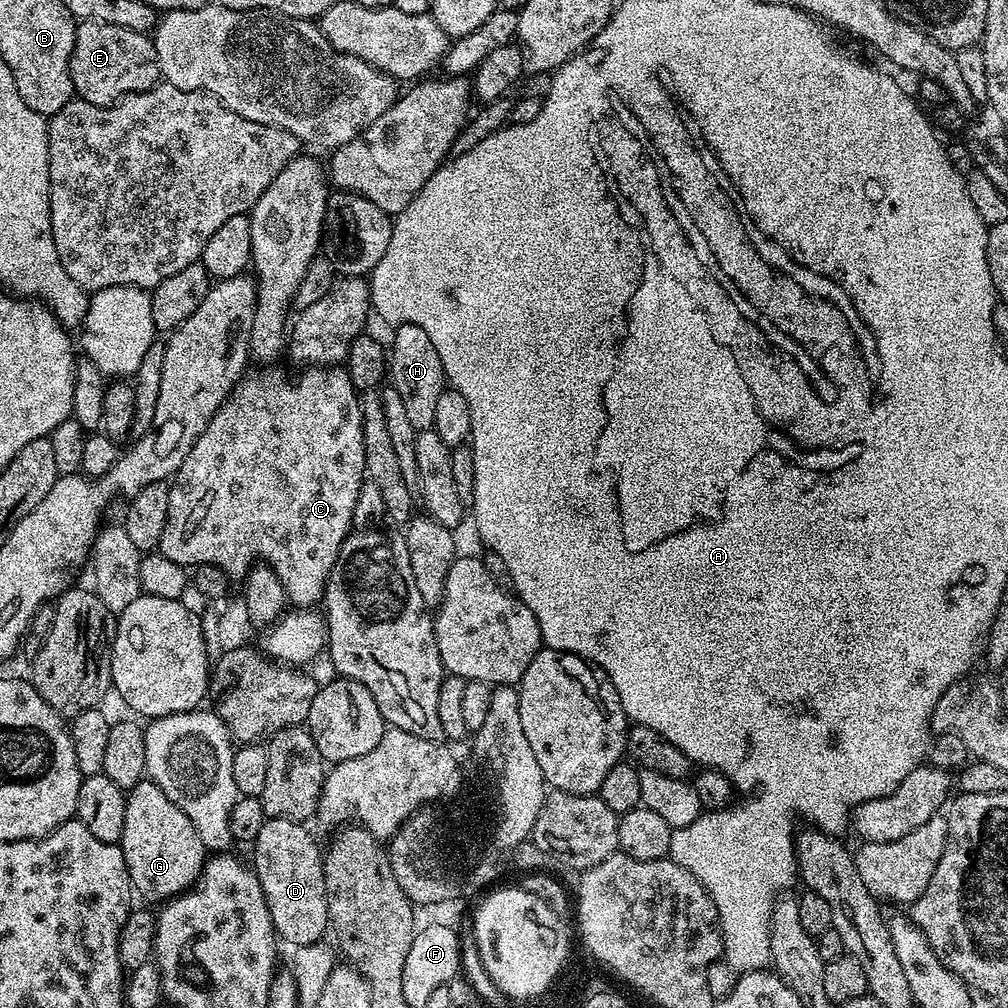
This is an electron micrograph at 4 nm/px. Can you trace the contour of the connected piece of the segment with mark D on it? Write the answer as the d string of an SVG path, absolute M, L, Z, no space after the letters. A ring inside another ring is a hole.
M267 817L252 843L252 869L267 900L272 925L294 948L321 941L330 926L322 850L307 828L301 821Z

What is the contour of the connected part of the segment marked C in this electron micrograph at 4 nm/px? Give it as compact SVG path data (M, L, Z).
M272 366L267 370L260 370L264 372L256 372L251 374L245 374L240 377L236 387L233 388L232 393L229 394L224 400L223 406L220 407L214 414L214 418L210 418L210 422L206 426L206 430L202 430L202 434L198 438L198 442L194 442L194 446L190 450L190 454L186 454L186 462L182 462L180 469L176 471L176 475L170 484L170 510L166 514L166 530L162 530L162 542L158 549L159 555L170 558L174 562L183 564L185 566L197 566L200 564L212 564L214 567L220 567L222 571L229 578L243 578L248 575L249 570L253 564L257 562L263 562L268 567L274 570L274 574L278 574L278 582L282 582L284 587L284 595L289 601L292 600L293 605L296 606L316 606L321 603L324 599L324 587L328 585L328 576L332 572L334 562L338 558L338 554L342 550L342 542L348 535L353 531L354 525L352 519L354 518L354 502L358 502L358 494L360 488L365 482L366 473L364 471L364 435L362 434L362 410L360 409L360 397L361 393L352 384L350 374L343 367L340 366L312 366L300 376L300 381L291 380L290 377L284 376L284 372L280 369L280 366Z

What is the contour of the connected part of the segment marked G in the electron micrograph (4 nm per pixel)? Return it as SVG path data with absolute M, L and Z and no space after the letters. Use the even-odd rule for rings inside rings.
M145 778L126 796L126 826L122 826L120 849L124 852L132 887L148 900L167 902L187 892L206 863L206 849L194 822L178 810L157 784Z

